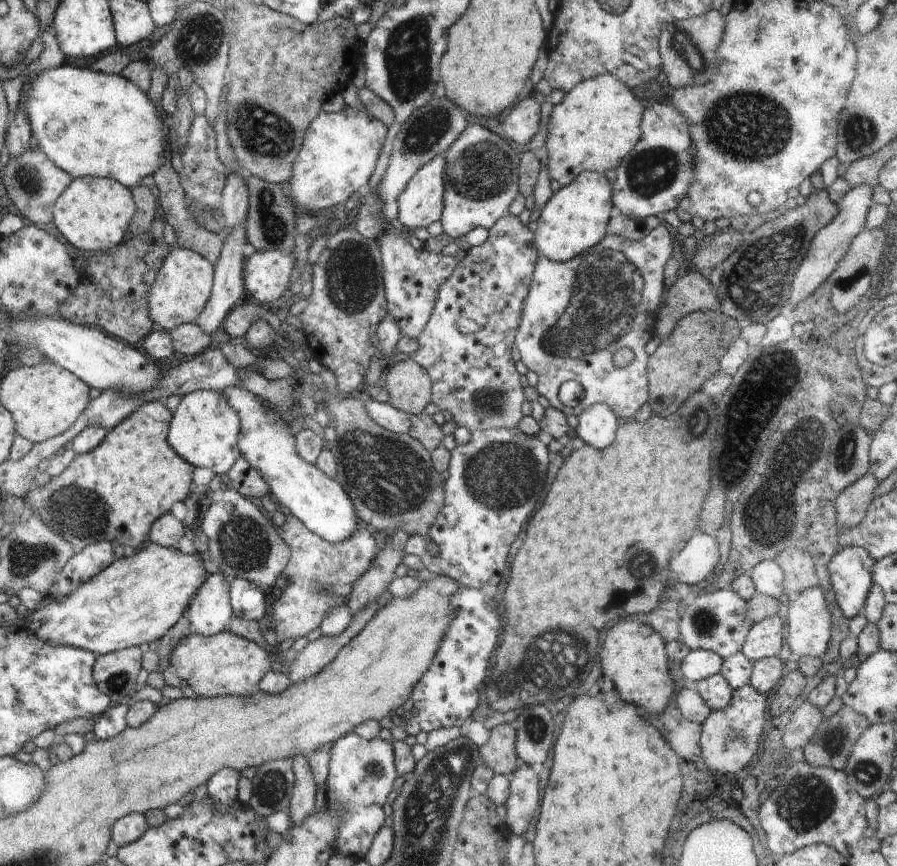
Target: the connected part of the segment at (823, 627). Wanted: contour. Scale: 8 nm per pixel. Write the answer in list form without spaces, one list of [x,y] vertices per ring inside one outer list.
[[[819,586],[792,598],[788,610],[788,646],[793,656],[822,658],[829,646],[831,624]]]

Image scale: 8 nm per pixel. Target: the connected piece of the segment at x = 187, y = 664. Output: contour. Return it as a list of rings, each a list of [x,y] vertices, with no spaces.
[[[228,631],[220,632],[216,636],[200,636],[192,632],[172,650],[170,665],[176,670],[176,675],[187,682],[198,697],[248,698],[259,692],[260,680],[271,672],[269,654],[261,647]]]

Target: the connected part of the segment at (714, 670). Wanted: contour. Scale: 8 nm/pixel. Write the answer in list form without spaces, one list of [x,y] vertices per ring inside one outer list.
[[[691,649],[679,665],[686,682],[693,684],[721,673],[722,664],[723,659],[716,652]]]

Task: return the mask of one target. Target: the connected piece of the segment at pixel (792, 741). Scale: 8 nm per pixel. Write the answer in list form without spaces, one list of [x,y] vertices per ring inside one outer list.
[[[808,700],[788,716],[787,726],[781,739],[788,751],[798,747],[804,748],[808,740],[814,736],[816,728],[825,720],[823,710]]]

